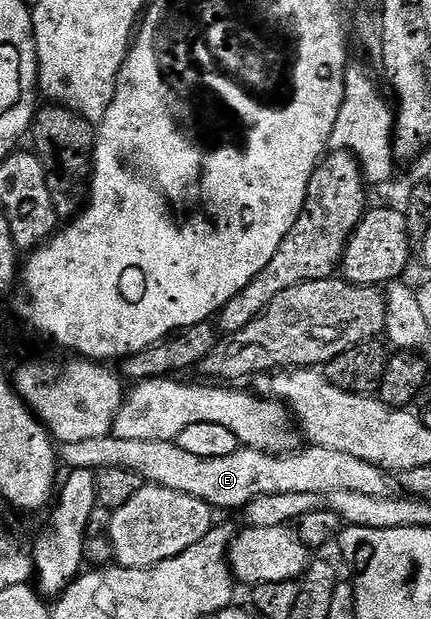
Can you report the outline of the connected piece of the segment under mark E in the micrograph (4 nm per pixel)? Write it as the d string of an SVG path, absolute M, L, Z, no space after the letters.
M115 435L106 437L93 437L91 441L74 441L65 443L59 448L58 459L61 464L71 470L86 469L92 472L117 467L132 471L140 476L141 480L149 484L174 489L186 493L190 497L198 497L206 501L213 509L220 507L228 511L231 507L243 509L250 501L267 495L278 493L314 493L328 494L334 491L342 493L364 493L369 497L382 497L388 495L394 487L390 480L389 472L383 471L381 467L375 467L370 461L358 461L358 457L350 457L350 453L338 453L334 449L325 447L305 446L303 449L289 451L283 455L272 455L269 451L256 451L252 447L241 446L230 457L194 457L194 453L186 453L174 443L166 441L122 441Z

